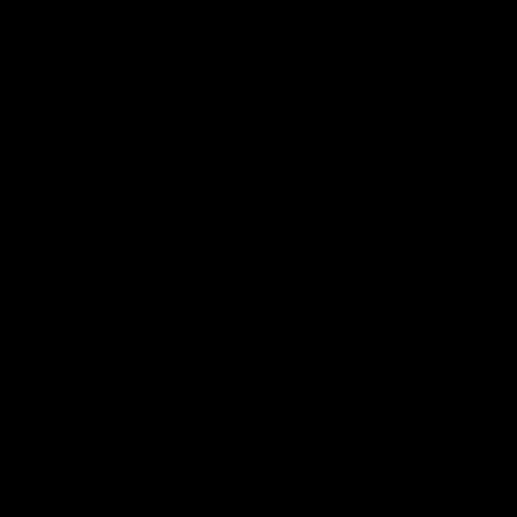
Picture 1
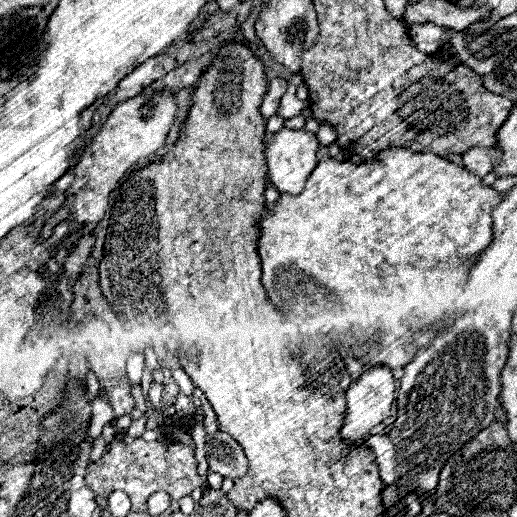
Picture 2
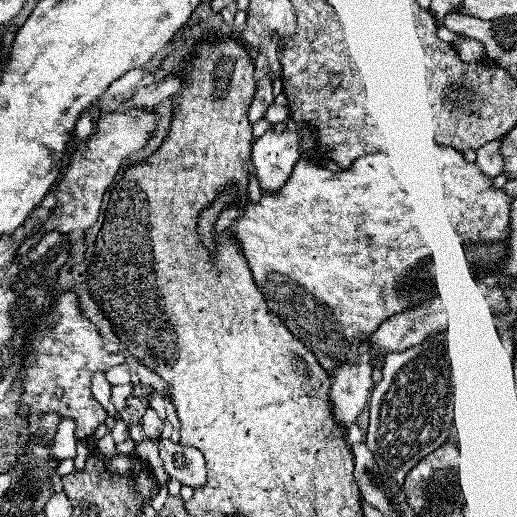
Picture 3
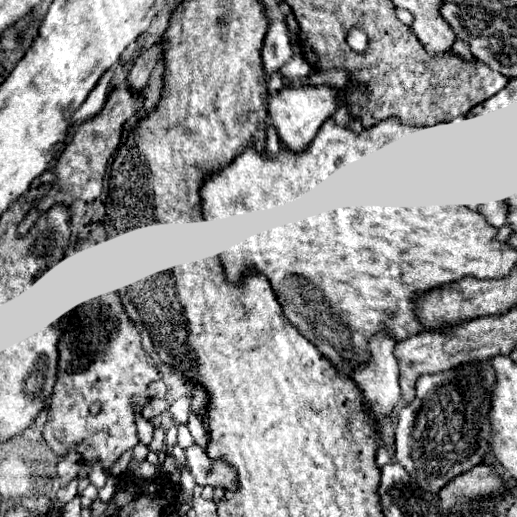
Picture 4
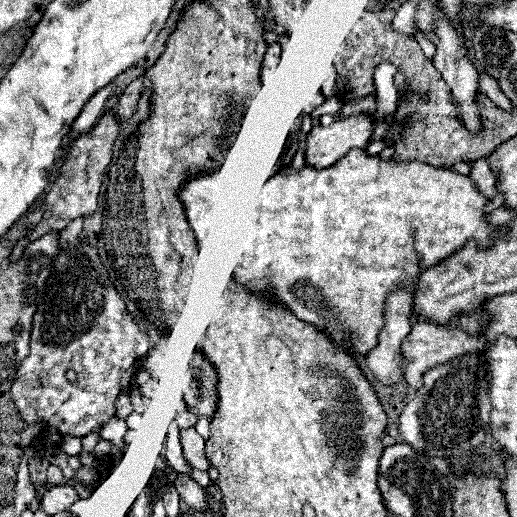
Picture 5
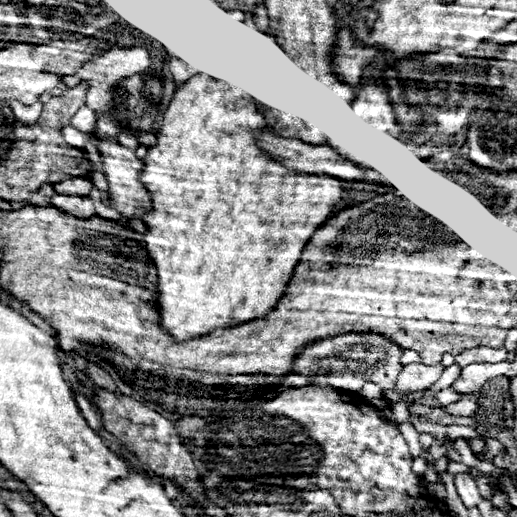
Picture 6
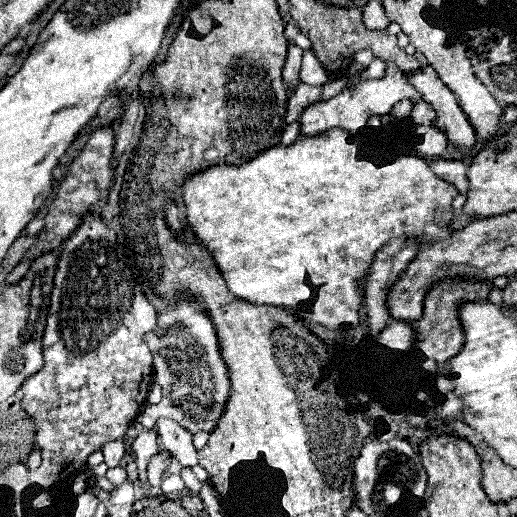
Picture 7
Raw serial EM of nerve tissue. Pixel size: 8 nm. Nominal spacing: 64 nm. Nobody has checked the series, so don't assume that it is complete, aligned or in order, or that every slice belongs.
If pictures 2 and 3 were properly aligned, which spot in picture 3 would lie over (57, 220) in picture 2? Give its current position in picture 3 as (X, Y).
(50, 224)

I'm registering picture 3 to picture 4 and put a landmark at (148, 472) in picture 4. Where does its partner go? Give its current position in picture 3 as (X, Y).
(118, 457)

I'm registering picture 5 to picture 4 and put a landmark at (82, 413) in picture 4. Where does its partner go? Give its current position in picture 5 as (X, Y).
(55, 379)

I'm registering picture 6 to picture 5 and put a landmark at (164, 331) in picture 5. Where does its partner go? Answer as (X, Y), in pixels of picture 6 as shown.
(313, 368)

